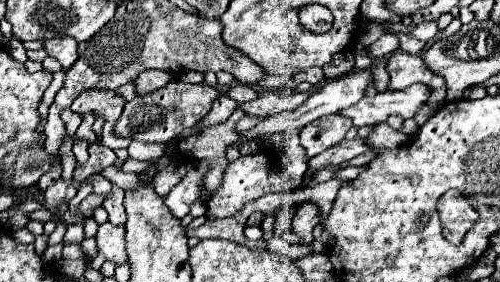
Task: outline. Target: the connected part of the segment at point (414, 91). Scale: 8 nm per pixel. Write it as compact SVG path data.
M412 84L404 90L384 90L376 96L364 96L358 104L344 110L344 116L352 118L354 126L380 124L388 116L398 114L402 118L412 118L420 106L430 98L432 88L426 84Z

